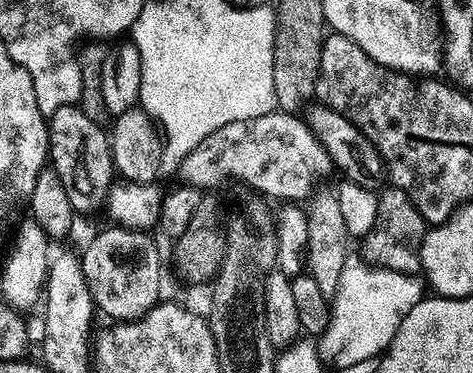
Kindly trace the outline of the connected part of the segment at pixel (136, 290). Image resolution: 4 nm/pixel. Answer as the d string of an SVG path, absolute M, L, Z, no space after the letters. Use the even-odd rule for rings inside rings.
M112 227L97 233L80 254L83 275L93 296L93 304L114 322L138 321L162 300L161 268L154 238L139 229Z

